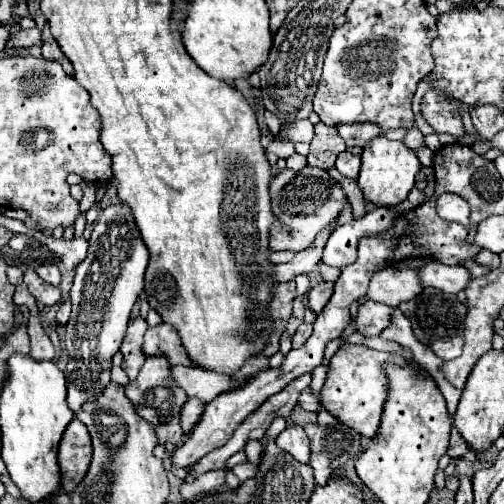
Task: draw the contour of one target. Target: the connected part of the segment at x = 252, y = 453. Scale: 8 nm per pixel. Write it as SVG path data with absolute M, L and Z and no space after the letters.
M251 440L251 442L245 446L247 460L249 460L249 462L253 462L253 464L259 464L261 452L263 452L263 446L261 446L261 442L259 442L259 440Z

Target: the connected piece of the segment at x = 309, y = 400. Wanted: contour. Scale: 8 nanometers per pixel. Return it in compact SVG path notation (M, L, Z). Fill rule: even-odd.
M307 388L307 390L303 390L303 392L299 394L299 406L301 406L303 410L307 410L307 412L317 412L317 410L321 410L319 400L311 394L311 390L309 390L309 388Z

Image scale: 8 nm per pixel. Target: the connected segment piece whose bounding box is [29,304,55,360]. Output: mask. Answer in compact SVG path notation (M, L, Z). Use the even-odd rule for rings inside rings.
M35 304L31 306L29 336L31 336L31 356L35 360L53 360L55 358L55 348L53 348L49 336L41 328L41 320L39 320L39 312L37 312Z

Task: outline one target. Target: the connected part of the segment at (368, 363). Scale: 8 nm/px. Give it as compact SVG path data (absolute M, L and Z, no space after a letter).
M343 344L329 362L327 380L321 392L323 408L365 438L373 438L377 434L381 412L387 400L387 376L381 370L381 364L385 360L391 360L391 354L377 352L361 344Z

